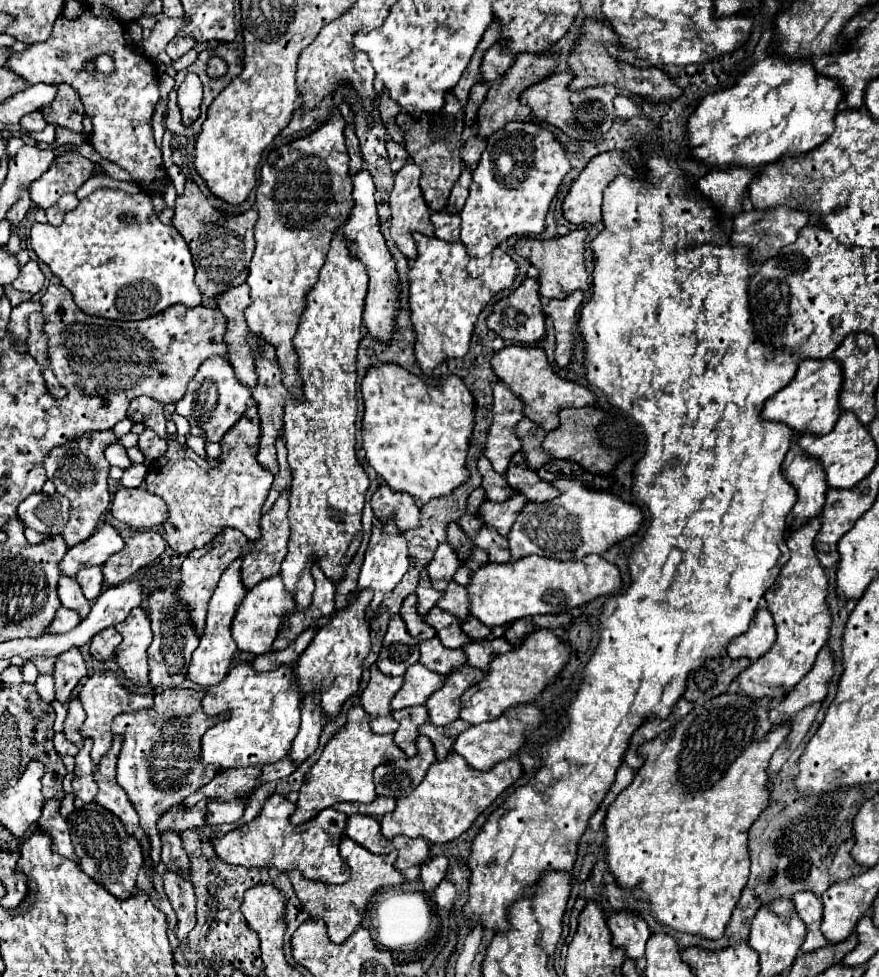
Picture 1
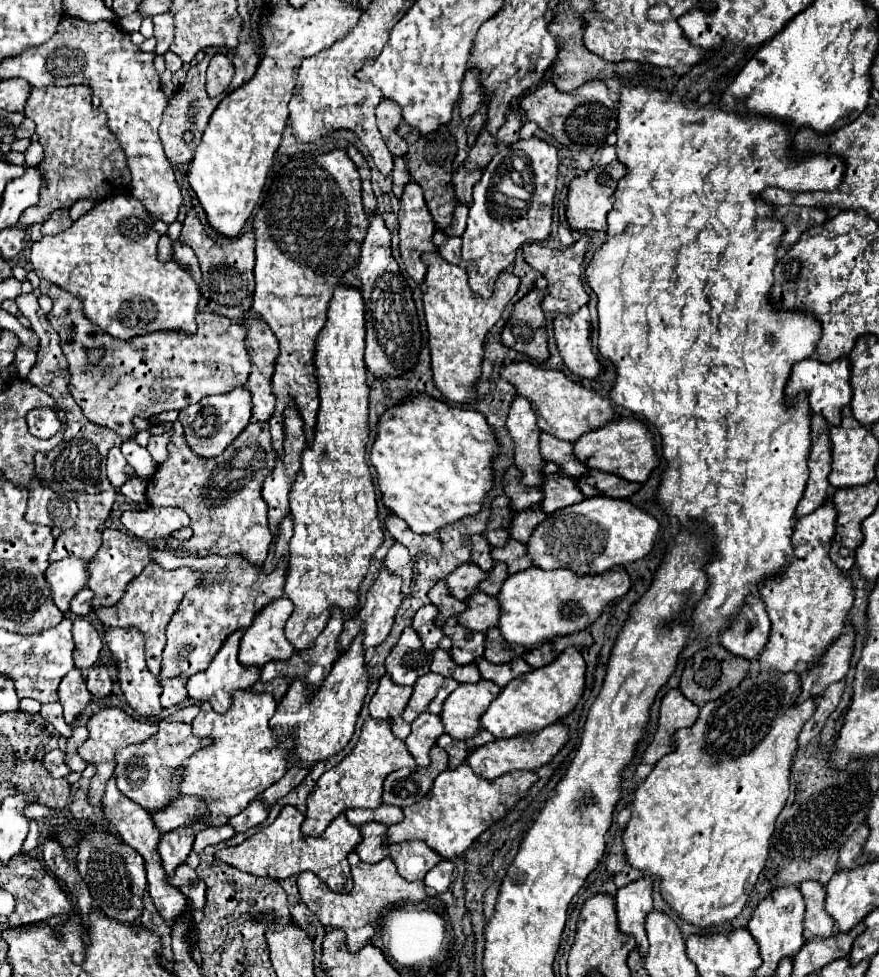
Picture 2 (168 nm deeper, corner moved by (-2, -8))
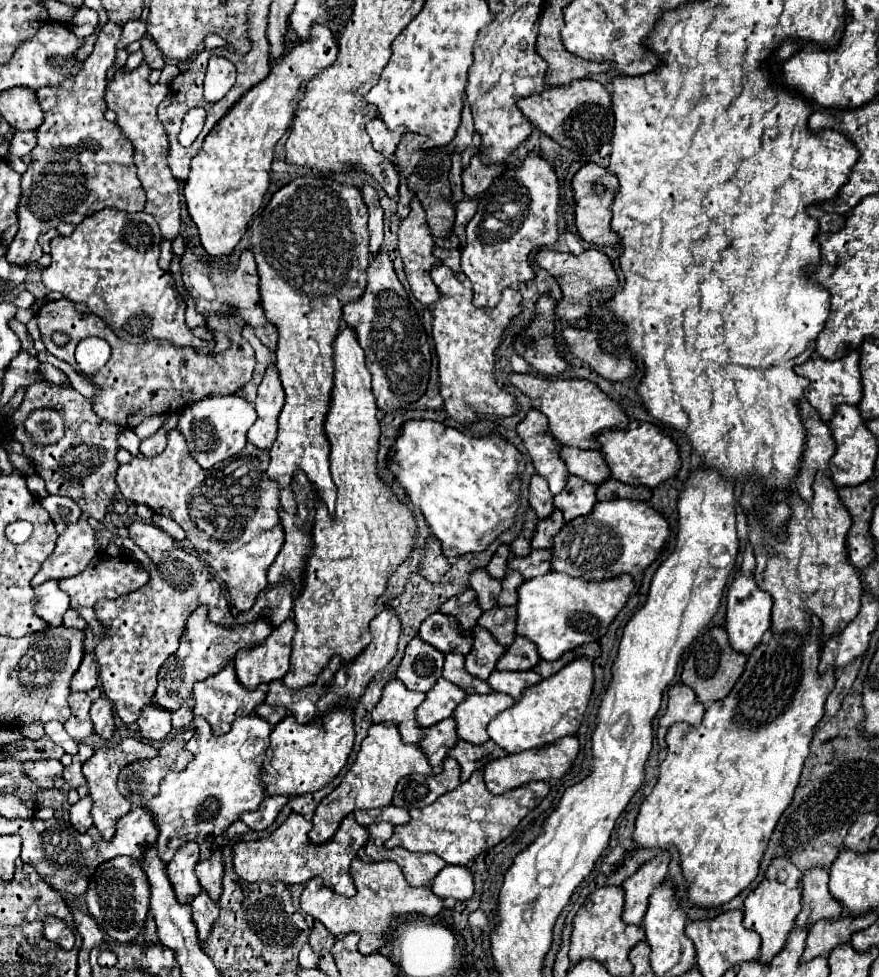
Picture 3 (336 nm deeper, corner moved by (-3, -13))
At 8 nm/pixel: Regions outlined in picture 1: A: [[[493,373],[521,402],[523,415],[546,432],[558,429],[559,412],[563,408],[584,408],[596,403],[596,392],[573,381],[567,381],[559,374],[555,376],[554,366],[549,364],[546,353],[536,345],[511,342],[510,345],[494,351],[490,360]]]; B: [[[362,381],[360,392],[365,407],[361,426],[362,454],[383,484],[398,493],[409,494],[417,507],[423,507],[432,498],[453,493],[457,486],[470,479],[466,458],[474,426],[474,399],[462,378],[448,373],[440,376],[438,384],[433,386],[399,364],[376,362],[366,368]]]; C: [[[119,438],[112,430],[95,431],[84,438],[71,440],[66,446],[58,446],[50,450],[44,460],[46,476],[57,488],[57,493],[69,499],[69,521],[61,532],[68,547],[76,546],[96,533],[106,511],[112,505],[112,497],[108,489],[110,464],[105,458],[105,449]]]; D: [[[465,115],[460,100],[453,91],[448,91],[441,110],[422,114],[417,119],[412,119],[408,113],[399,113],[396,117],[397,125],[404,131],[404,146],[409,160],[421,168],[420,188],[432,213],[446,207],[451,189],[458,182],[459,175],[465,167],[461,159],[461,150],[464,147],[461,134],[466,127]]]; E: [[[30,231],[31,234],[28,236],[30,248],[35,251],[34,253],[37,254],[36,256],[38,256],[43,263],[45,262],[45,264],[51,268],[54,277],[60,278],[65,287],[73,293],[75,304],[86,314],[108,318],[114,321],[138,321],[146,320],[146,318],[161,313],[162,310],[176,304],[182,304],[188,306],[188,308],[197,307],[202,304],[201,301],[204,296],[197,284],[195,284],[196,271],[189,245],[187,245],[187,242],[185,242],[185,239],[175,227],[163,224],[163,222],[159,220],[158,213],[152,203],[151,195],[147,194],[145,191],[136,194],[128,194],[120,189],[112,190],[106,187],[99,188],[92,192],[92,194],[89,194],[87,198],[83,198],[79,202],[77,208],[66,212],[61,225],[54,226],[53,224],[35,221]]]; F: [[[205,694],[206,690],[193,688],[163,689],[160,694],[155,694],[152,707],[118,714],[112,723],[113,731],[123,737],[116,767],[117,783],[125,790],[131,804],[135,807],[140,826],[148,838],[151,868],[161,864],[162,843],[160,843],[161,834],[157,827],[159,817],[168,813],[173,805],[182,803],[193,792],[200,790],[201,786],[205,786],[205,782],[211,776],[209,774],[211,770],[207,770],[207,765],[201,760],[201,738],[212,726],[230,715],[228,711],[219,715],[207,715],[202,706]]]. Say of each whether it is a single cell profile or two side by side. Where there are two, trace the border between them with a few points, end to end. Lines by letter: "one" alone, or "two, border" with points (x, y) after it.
A: one
B: one
C: one
D: one
E: one
F: one

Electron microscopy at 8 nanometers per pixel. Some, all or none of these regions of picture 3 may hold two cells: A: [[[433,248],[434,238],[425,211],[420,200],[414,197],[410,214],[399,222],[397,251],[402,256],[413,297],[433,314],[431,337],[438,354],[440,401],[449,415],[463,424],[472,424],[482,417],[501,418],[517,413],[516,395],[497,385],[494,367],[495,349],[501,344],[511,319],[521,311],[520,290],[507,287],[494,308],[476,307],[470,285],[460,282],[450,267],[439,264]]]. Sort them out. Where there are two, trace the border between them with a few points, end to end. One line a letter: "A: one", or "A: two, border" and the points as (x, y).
A: two, border (438, 264), (435, 263), (429, 271), (439, 293), (431, 309)

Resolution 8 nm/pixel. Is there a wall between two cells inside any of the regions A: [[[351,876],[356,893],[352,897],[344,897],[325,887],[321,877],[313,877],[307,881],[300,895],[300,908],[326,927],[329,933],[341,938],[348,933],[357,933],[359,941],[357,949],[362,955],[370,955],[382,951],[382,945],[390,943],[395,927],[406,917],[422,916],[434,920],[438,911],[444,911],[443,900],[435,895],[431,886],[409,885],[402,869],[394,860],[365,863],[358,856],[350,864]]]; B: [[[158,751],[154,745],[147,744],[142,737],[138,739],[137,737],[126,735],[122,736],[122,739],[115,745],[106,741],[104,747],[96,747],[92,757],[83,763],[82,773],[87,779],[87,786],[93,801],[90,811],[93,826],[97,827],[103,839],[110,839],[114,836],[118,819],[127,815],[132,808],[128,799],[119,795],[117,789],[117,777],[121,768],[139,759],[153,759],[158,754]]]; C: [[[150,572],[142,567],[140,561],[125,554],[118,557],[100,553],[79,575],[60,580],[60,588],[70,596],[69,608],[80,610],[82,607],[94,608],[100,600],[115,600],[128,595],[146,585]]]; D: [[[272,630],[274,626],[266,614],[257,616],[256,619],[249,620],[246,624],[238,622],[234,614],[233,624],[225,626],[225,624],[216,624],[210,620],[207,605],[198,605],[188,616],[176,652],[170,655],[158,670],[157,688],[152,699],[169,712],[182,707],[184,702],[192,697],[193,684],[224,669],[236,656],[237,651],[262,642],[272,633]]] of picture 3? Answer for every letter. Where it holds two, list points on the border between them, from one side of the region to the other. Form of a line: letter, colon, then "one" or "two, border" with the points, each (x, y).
A: one
B: one
C: one
D: one

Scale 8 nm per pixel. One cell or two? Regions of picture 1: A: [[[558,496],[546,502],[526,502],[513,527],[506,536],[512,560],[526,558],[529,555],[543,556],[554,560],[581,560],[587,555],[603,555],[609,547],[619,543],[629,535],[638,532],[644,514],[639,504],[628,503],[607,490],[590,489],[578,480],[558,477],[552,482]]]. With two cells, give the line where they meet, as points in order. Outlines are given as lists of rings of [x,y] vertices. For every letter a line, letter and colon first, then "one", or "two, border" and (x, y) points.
A: one

